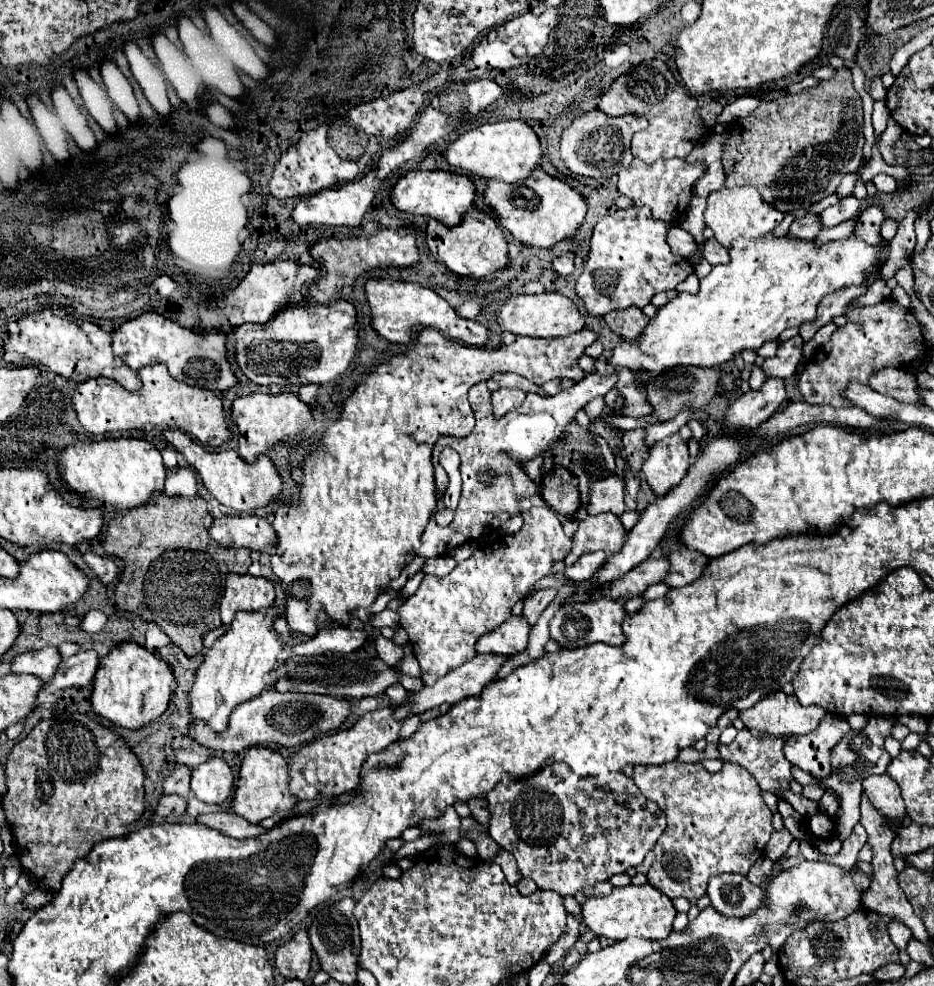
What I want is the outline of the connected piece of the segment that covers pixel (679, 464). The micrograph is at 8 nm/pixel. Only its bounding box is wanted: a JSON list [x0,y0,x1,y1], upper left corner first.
[642,433,688,497]

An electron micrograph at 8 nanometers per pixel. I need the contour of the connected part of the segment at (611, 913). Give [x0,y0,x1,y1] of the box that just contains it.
[582,883,676,941]

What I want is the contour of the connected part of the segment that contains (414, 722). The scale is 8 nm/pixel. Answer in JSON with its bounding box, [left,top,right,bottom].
[398,715,420,741]

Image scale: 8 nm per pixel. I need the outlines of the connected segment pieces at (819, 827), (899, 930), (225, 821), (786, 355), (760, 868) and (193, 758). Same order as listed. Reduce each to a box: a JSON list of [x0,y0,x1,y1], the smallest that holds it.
[[806,811,834,839],[888,921,912,949],[196,811,266,839],[762,335,804,379],[746,857,772,885],[174,743,212,767]]

